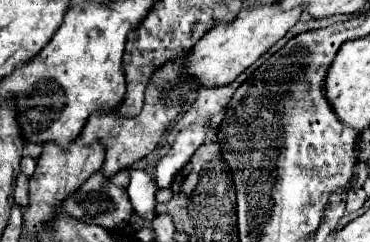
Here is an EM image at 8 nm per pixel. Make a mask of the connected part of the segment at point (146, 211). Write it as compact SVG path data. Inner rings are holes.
M131 170L131 184L127 188L129 200L133 206L133 212L141 216L143 220L153 220L155 218L155 194L159 186L151 174L145 170Z

